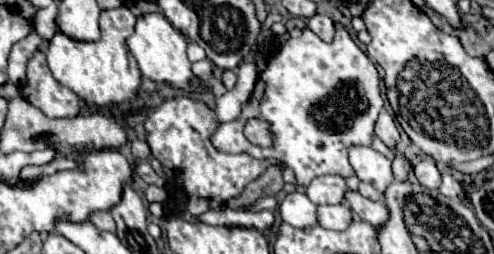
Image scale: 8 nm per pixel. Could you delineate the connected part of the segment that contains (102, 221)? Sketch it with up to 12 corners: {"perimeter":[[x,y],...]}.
{"perimeter":[[105,210],[93,212],[89,220],[107,232],[115,232],[115,222]]}

